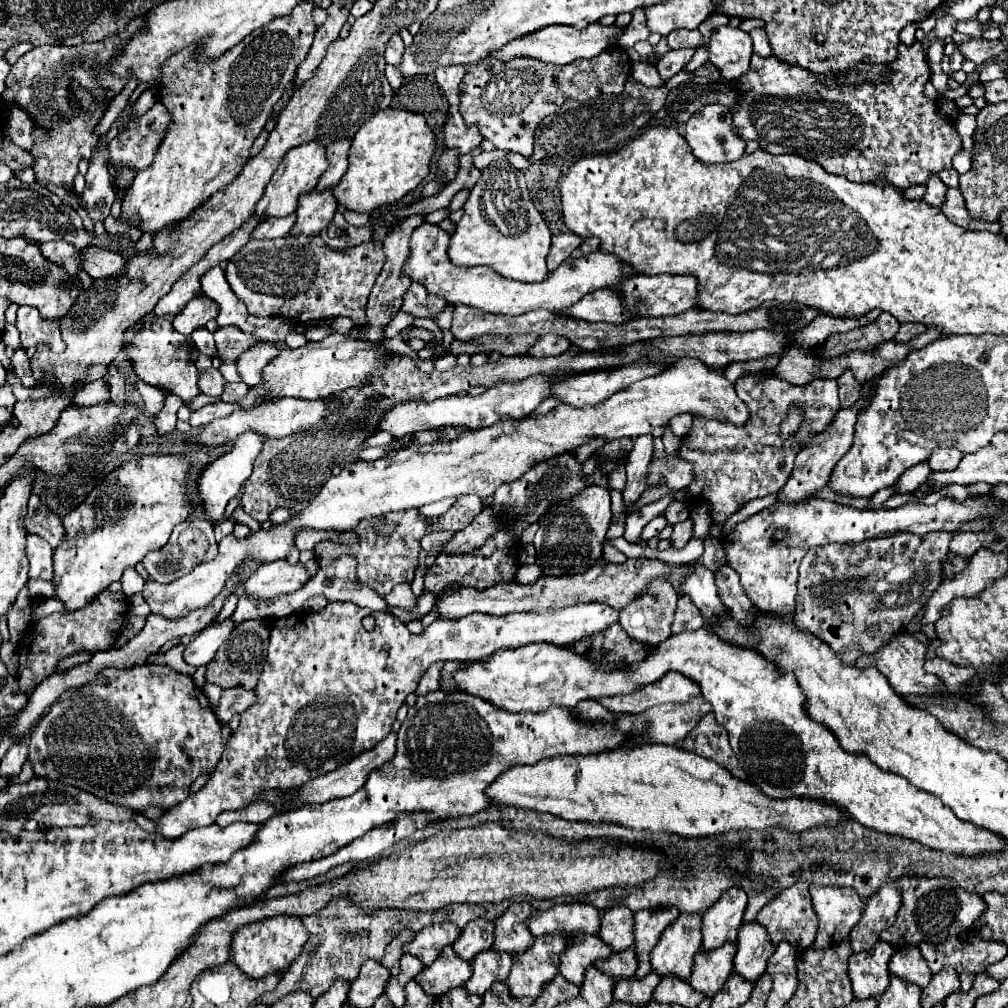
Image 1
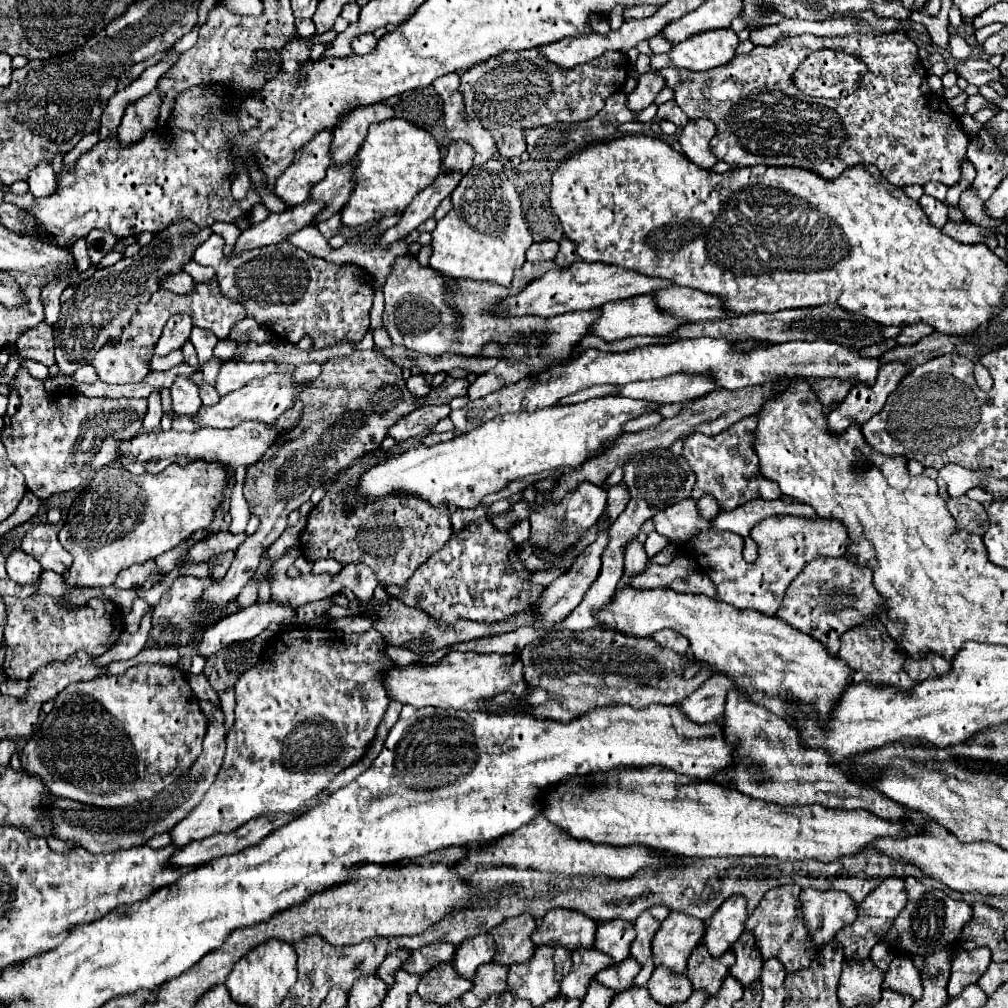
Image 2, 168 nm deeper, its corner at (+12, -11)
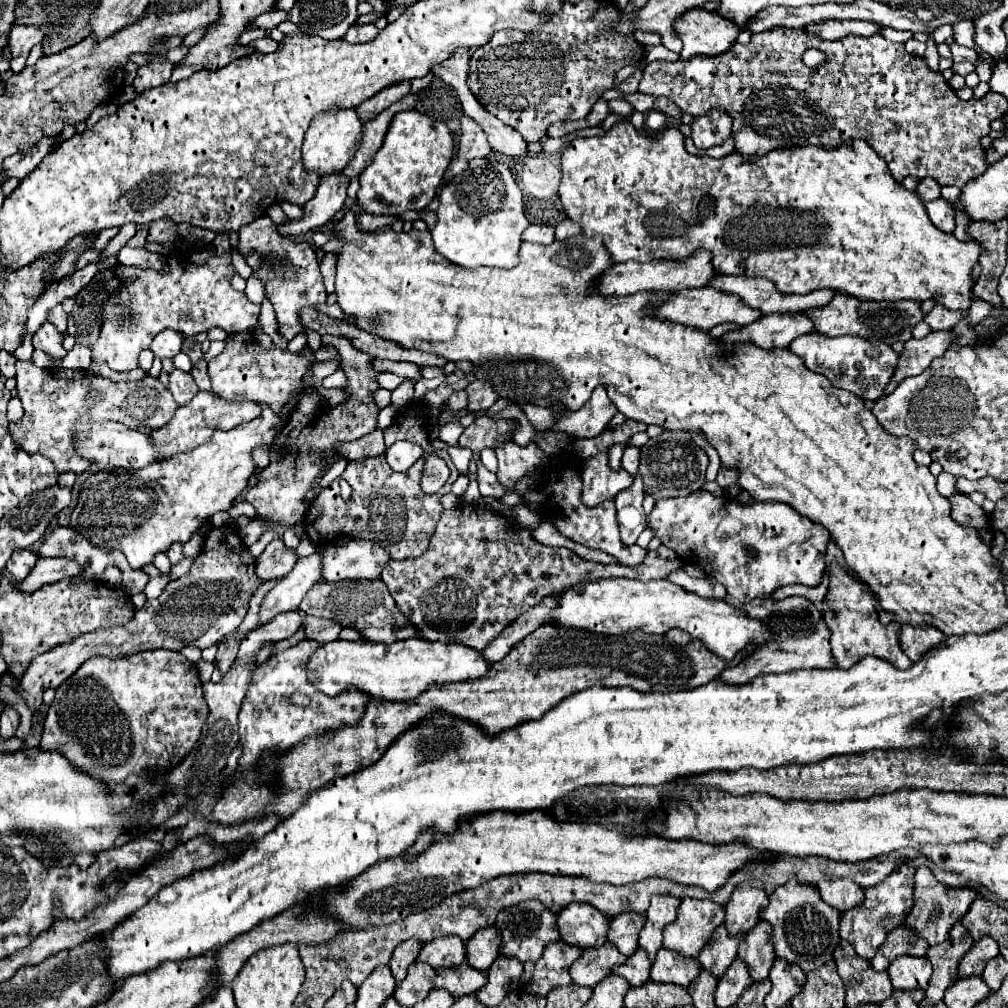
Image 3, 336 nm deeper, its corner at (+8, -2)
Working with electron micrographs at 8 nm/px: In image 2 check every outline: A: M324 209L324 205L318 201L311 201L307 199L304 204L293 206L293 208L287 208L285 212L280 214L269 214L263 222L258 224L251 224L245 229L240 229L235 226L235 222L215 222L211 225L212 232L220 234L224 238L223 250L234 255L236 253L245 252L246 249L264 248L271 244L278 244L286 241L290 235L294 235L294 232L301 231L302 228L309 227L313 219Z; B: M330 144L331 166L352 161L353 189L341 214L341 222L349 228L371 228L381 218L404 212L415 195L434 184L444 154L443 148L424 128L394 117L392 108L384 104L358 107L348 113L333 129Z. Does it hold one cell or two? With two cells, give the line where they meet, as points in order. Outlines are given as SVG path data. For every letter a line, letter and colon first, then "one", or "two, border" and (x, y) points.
A: two, border (242, 229), (234, 241), (228, 253)
B: two, border (394, 117), (373, 122), (368, 127), (364, 140), (354, 153), (351, 158), (352, 160)

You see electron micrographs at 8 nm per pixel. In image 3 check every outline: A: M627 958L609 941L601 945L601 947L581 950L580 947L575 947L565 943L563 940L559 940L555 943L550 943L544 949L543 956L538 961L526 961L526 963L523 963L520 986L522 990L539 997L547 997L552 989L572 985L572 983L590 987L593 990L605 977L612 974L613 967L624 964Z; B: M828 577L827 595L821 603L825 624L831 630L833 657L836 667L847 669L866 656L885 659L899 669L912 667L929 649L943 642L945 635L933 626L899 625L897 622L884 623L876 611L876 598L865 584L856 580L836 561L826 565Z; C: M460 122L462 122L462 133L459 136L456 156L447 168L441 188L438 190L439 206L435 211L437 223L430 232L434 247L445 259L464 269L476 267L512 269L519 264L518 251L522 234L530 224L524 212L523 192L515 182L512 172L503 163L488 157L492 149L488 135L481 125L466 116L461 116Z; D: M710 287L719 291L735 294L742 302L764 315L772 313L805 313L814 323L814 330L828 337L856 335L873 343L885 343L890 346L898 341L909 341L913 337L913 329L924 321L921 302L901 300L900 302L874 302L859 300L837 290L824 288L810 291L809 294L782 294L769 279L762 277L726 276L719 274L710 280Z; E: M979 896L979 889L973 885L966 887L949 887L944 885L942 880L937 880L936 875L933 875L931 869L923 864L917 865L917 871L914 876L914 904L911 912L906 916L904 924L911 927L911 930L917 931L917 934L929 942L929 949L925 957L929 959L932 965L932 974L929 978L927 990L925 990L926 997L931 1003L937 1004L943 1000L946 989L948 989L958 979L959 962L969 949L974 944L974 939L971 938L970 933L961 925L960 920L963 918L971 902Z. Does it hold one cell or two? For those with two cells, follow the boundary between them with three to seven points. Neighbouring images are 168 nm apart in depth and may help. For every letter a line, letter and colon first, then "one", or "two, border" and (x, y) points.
A: two, border (584, 950), (568, 968), (568, 973), (573, 982)
B: two, border (901, 625), (897, 635), (898, 644), (900, 649), (913, 662)
C: two, border (487, 156), (473, 158), (463, 170), (442, 184)
D: two, border (839, 294), (837, 293), (824, 306), (813, 307), (804, 312)
E: two, border (959, 922), (948, 931), (941, 942), (929, 946)

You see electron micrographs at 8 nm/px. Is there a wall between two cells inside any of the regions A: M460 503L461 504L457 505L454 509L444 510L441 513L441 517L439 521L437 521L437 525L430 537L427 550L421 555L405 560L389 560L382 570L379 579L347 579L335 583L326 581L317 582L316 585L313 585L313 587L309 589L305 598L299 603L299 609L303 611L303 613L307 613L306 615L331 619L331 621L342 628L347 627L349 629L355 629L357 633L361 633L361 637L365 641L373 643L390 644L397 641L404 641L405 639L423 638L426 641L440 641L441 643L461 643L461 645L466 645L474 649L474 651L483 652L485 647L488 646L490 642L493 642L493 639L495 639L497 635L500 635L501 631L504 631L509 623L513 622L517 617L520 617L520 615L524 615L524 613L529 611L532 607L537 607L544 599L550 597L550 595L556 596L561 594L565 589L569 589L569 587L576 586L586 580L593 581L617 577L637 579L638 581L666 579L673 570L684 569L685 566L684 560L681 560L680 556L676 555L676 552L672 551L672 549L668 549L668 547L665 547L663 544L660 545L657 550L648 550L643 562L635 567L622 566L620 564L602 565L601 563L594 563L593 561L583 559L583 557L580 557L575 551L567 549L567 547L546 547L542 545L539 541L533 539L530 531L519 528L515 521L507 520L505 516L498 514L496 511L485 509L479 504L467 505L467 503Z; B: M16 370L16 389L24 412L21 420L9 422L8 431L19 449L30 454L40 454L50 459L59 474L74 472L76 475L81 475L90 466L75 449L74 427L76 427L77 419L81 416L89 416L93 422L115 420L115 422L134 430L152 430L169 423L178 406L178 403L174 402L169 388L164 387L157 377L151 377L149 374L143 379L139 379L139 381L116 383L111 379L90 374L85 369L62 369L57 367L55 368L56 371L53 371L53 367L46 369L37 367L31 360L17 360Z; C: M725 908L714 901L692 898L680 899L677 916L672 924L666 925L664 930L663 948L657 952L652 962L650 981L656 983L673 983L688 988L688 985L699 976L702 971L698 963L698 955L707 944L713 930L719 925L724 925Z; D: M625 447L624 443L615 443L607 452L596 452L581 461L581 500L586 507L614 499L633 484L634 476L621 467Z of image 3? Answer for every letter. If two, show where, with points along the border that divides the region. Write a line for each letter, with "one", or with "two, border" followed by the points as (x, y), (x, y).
A: two, border (380, 577), (403, 617), (416, 628), (420, 637)
B: one
C: two, border (663, 946), (671, 948), (682, 955), (694, 956), (696, 958)
D: two, border (607, 452), (608, 464), (615, 470), (621, 468)

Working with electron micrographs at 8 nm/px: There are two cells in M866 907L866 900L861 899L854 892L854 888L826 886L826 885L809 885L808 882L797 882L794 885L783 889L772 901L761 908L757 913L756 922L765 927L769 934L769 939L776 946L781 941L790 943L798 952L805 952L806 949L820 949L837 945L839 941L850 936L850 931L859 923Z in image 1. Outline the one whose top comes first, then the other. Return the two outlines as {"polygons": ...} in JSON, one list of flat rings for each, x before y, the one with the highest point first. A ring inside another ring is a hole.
{"polygons":[[[797,882,788,886,757,913,756,922,765,927,773,946,785,941,798,952,805,952,813,946,819,919,812,906,809,886,808,882]],[[810,885,809,894,812,900,813,909,819,919,815,942,812,949,820,949,837,945,839,941,850,936,850,931,859,923,866,907,866,900,861,899,854,892,854,888]]]}

